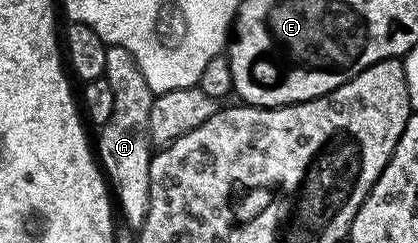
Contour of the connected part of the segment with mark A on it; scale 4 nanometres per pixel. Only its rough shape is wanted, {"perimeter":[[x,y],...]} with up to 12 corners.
{"perimeter":[[125,47],[102,77],[113,115],[97,160],[132,227],[149,205],[152,92]]}

